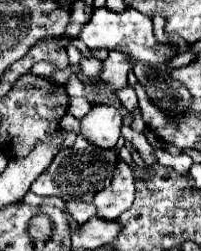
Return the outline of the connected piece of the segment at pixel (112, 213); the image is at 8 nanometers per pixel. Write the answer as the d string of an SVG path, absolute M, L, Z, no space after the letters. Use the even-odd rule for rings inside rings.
M121 159L121 163L117 165L117 175L113 175L113 183L95 195L95 207L97 207L97 215L107 219L107 221L115 221L123 211L127 211L131 207L135 199L135 175L131 171L131 167Z

